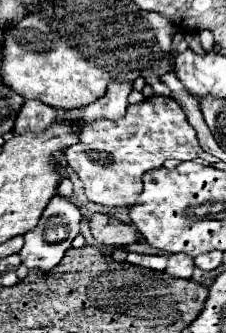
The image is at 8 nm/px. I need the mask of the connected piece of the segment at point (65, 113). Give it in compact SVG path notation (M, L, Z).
M112 82L112 84L108 84L106 96L98 98L96 102L92 102L88 106L72 110L57 109L57 120L76 124L92 124L100 118L120 120L126 114L130 92L132 92L132 84Z

